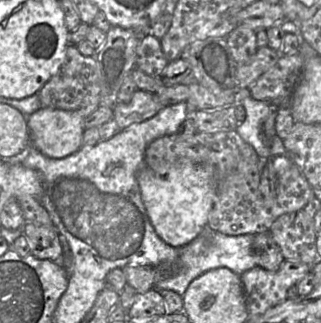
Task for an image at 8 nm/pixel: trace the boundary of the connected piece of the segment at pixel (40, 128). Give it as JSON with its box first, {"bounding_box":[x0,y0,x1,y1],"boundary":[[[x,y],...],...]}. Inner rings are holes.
{"bounding_box":[27,108,84,158],"boundary":[[[40,108],[27,117],[30,143],[44,156],[65,158],[82,147],[84,121],[75,111]]]}

